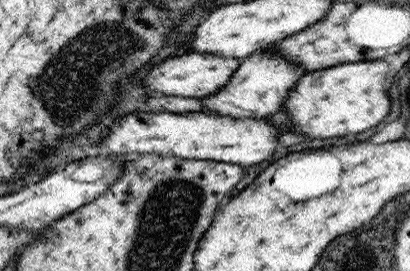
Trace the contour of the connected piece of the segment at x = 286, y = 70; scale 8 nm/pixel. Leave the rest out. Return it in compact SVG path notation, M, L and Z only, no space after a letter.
M256 51L241 60L239 69L232 75L230 82L224 84L215 95L201 99L202 109L216 115L226 115L230 119L263 119L280 111L292 86L306 75L303 70L284 60L274 51Z

